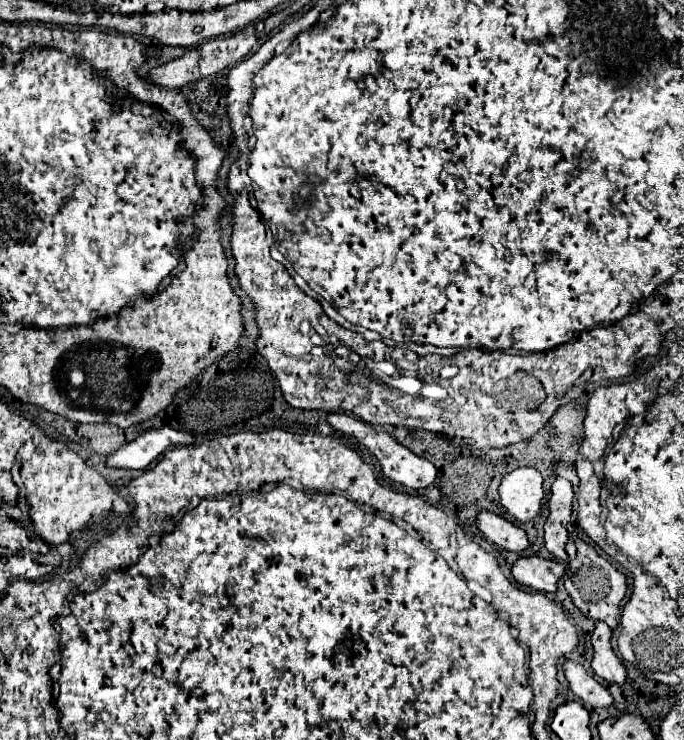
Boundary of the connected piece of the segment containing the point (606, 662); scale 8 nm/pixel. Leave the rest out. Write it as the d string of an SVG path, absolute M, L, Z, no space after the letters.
M603 621L595 623L595 631L591 633L591 643L593 643L591 669L595 671L595 675L609 683L619 683L619 685L625 683L625 667L611 647L611 629Z

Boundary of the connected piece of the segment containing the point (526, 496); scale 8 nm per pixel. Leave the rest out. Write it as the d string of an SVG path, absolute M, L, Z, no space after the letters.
M519 467L507 473L499 485L501 505L521 523L531 521L545 497L543 493L543 477L533 467Z

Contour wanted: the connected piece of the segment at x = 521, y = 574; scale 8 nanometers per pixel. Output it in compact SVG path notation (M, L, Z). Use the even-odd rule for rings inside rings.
M519 557L513 567L511 575L517 583L537 589L541 593L555 593L559 577L565 573L565 567L557 561L543 559L543 557Z

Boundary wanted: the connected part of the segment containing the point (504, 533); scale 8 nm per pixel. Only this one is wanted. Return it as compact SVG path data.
M479 511L477 529L483 533L483 537L487 541L491 541L507 551L523 553L529 545L527 533L521 527L513 525L511 521L503 519L501 515L491 513L491 511Z

